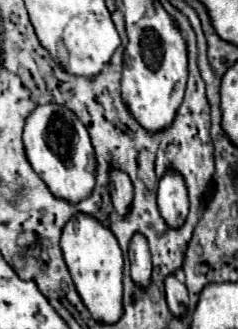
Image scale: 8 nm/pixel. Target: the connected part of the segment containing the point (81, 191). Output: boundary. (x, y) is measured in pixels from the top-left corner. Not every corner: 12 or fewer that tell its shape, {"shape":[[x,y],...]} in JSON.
{"shape":[[37,105],[25,121],[31,167],[77,203],[95,187],[87,127],[71,109]]}

